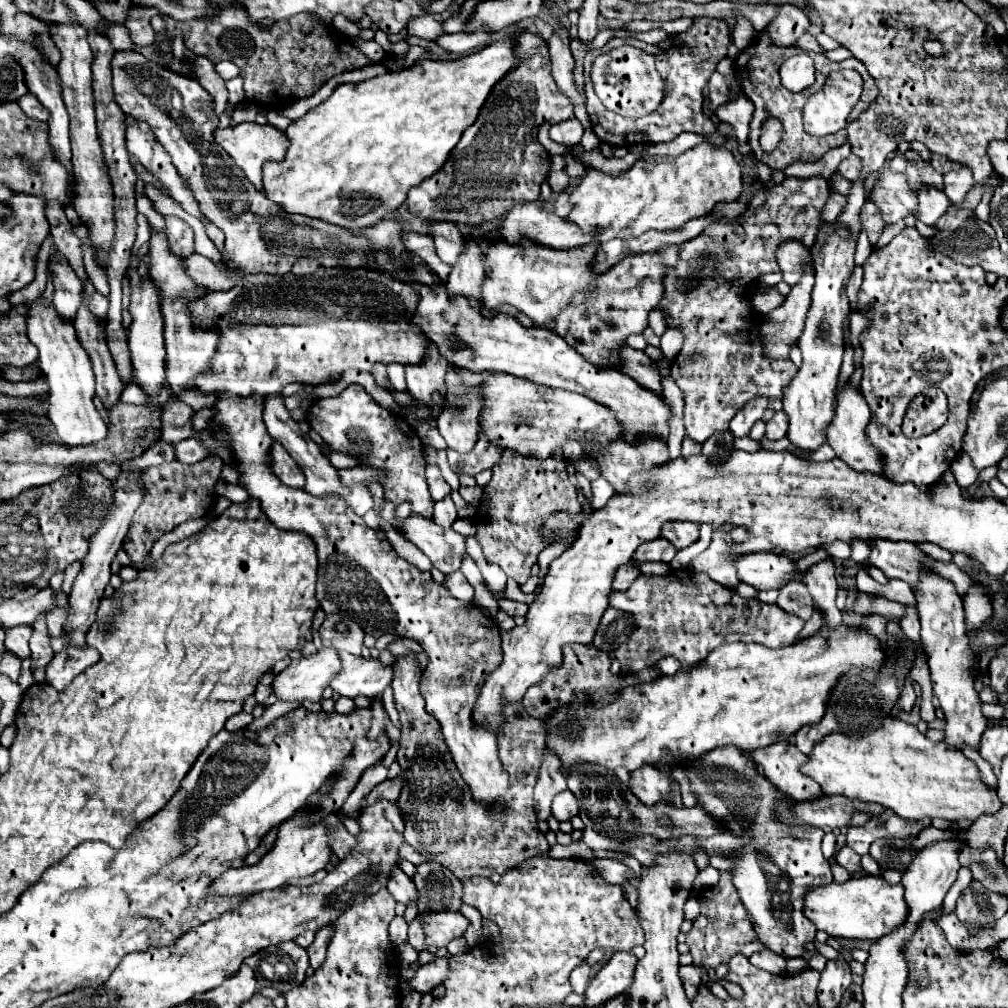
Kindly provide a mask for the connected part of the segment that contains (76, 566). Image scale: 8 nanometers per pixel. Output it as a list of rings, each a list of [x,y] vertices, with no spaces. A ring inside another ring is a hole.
[[[76,561],[66,568],[64,571],[64,580],[62,583],[62,590],[65,594],[70,593],[73,583],[81,570],[82,563],[80,561]]]

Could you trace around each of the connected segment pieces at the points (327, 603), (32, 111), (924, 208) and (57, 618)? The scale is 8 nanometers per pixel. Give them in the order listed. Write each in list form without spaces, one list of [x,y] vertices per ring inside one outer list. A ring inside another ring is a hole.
[[[224,392],[224,402],[210,406],[214,416],[208,420],[208,426],[220,442],[228,444],[234,456],[232,468],[238,472],[240,484],[260,502],[274,526],[306,532],[314,540],[320,562],[316,600],[326,614],[348,616],[376,636],[392,632],[422,644],[430,658],[424,680],[420,682],[426,712],[440,722],[446,746],[474,800],[486,802],[492,820],[504,824],[508,806],[502,804],[502,796],[510,788],[510,776],[498,758],[496,736],[472,724],[472,708],[480,696],[480,688],[486,676],[502,662],[498,626],[472,602],[452,598],[448,588],[436,584],[430,572],[418,570],[392,552],[394,548],[384,532],[370,530],[342,498],[314,498],[308,492],[282,484],[270,470],[270,448],[274,440],[270,440],[262,422],[262,400],[262,396],[240,398],[226,396]]]
[[[26,94],[26,96],[22,96],[20,100],[18,100],[18,104],[20,104],[20,108],[22,108],[22,112],[26,114],[26,116],[30,116],[32,120],[40,120],[40,122],[46,122],[48,118],[50,118],[50,112],[46,112],[46,108],[32,96],[32,94]]]
[[[922,186],[918,190],[918,214],[916,214],[916,218],[922,220],[924,224],[932,226],[948,210],[948,206],[950,206],[950,200],[942,190],[938,190],[934,186]]]
[[[56,608],[50,612],[50,616],[46,616],[46,624],[48,624],[48,630],[50,630],[50,636],[56,638],[56,636],[64,636],[64,624],[66,624],[66,616],[68,616],[70,608]]]

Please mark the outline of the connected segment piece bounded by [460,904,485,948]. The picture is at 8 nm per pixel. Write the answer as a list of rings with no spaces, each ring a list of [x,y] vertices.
[[[462,904],[460,912],[470,920],[470,926],[466,929],[464,938],[471,948],[479,946],[485,941],[485,937],[483,935],[482,914],[480,914],[476,908],[466,906],[466,904]]]

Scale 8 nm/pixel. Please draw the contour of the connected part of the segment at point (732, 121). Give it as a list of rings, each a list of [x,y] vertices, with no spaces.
[[[738,96],[738,100],[734,100],[732,104],[724,104],[722,108],[716,108],[714,114],[720,118],[720,122],[730,124],[734,128],[738,144],[746,144],[748,124],[754,114],[754,104],[750,104],[744,96]]]

